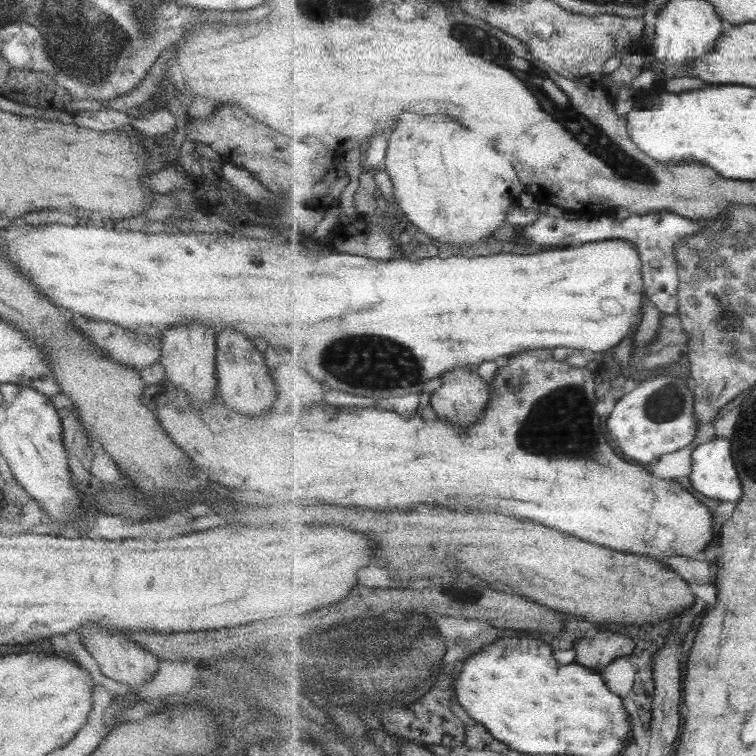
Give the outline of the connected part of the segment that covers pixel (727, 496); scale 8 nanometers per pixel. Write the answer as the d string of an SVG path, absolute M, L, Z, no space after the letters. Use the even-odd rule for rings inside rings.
M715 436L696 449L693 459L690 480L694 488L716 500L738 503L742 500L745 484L734 458L733 439Z

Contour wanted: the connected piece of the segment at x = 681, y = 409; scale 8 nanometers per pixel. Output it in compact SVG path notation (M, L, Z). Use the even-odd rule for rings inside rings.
M688 374L688 384L676 376L662 376L644 381L630 394L619 400L614 412L606 420L608 433L616 436L624 454L636 462L651 464L664 455L689 447L698 434L695 408L697 395Z

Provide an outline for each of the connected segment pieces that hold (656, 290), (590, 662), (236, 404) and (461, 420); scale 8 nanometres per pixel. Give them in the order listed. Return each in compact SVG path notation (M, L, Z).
M660 212L648 215L630 215L620 219L618 216L586 215L583 218L568 220L565 217L544 215L532 224L519 229L519 235L536 242L536 244L556 244L558 248L569 248L583 243L624 239L633 242L642 253L645 273L645 292L661 314L678 315L680 308L681 264L677 257L677 248L687 238L693 238L704 229L708 221L694 221L689 217L680 216L674 212Z
M601 632L594 636L586 635L576 641L575 648L578 649L577 663L586 665L593 670L599 671L604 667L609 667L615 660L623 656L631 655L636 650L636 640L628 634L618 634L618 632Z
M226 328L219 330L215 339L218 394L228 404L228 408L240 414L264 414L272 408L272 402L281 402L276 383L271 377L271 366L264 362L264 353L254 348L248 336L244 336L242 332L234 332L232 328Z
M456 367L442 376L443 385L438 388L427 400L432 400L434 410L440 416L448 416L452 424L462 424L464 428L470 428L476 424L493 399L493 386L487 382L474 367Z

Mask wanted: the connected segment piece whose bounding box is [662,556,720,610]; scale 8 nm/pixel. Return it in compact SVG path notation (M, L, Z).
M670 556L670 558L662 560L668 563L674 571L680 573L682 577L685 577L685 580L690 584L690 589L694 590L694 593L696 593L697 596L702 596L702 598L708 600L710 604L709 610L711 610L711 606L714 606L719 599L720 590L718 590L718 578L712 576L712 570L714 569L712 569L710 562L705 561L704 557L696 559L688 558L688 556Z

